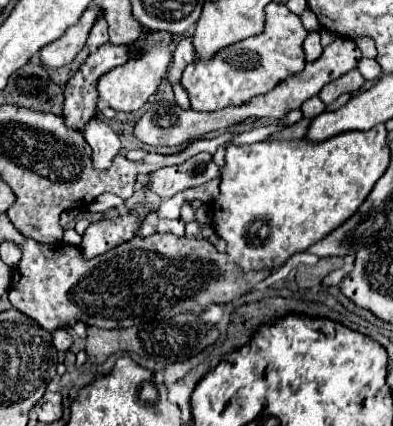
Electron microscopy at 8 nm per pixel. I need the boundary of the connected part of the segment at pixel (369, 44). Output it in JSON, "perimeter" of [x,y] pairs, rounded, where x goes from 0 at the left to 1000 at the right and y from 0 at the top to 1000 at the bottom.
{"perimeter":[[[911,87],[901,92],[911,113],[916,115],[921,131],[929,136],[957,136],[959,115],[954,108],[954,99],[941,87]]]}

